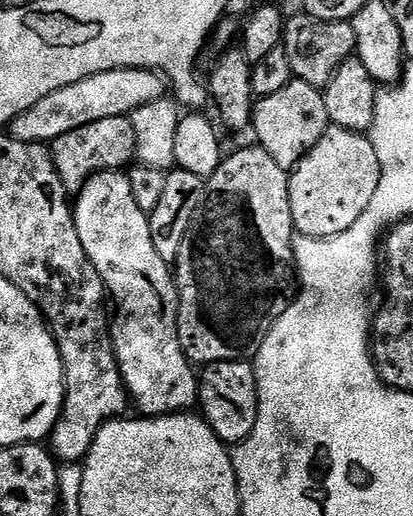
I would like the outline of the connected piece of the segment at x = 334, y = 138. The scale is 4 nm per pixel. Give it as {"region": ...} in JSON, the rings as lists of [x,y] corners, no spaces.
{"region":[[[332,125],[327,135],[290,171],[289,177],[289,202],[296,231],[304,238],[328,238],[351,230],[353,224],[361,220],[361,212],[369,208],[369,200],[373,200],[373,192],[377,192],[377,184],[381,180],[381,164],[366,133],[343,130],[340,126]]]}

